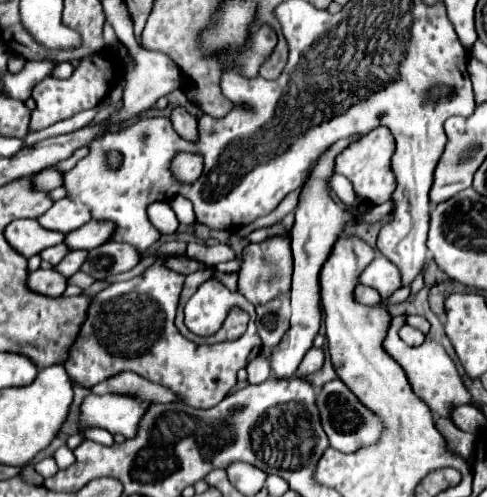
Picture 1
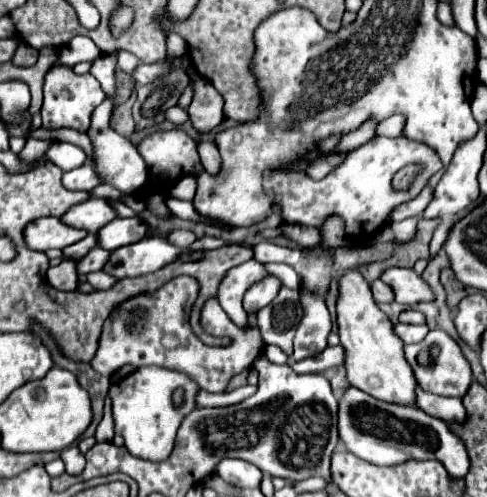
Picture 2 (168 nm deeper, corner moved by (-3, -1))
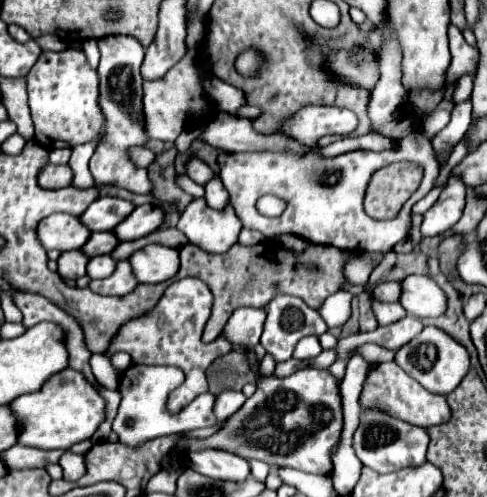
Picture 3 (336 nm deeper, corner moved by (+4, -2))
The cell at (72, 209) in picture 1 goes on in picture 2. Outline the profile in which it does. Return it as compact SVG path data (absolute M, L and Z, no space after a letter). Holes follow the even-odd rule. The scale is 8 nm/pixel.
M87 199L75 207L69 207L59 219L71 227L97 233L103 225L115 219L115 211L111 211L105 199Z

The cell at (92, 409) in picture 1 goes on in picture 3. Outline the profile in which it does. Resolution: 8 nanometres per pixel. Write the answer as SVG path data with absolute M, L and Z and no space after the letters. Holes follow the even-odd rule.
M132 366L132 368L128 368L120 378L118 390L122 394L122 402L120 402L118 414L112 422L112 432L118 434L120 442L126 446L140 446L140 444L154 440L154 438L160 438L160 436L182 434L188 430L214 426L216 424L216 416L214 416L216 396L210 392L196 396L178 414L168 412L168 408L166 408L168 396L182 382L184 382L184 372L180 368L174 368L174 366ZM128 418L132 420L132 426L126 426Z

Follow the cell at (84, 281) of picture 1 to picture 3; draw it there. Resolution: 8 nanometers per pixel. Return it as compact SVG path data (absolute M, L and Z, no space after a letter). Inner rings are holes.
M120 260L116 266L116 272L110 278L104 280L92 280L90 290L96 294L106 294L106 296L126 296L136 288L138 280L132 276L132 268L126 260Z

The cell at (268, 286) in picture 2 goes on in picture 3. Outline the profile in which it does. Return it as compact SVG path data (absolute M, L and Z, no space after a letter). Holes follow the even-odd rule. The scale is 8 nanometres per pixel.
M238 308L224 326L224 338L234 348L254 348L264 330L266 312L260 308Z

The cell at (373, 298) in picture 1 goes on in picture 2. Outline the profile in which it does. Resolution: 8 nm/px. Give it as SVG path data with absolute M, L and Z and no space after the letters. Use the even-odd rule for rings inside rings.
M373 281L371 283L371 293L373 293L373 299L377 303L391 303L393 301L393 291L391 287L387 287L383 281Z

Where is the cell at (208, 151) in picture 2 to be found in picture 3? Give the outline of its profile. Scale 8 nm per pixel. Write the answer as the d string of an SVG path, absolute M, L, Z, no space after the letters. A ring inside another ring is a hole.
M216 176L214 180L210 180L210 182L208 182L204 200L206 200L206 204L208 204L210 208L214 208L214 210L224 210L224 208L228 206L230 196L228 196L228 192L226 192L224 184L220 182L220 176Z

